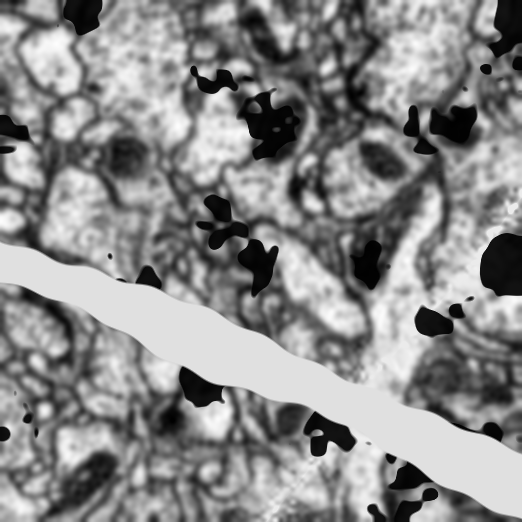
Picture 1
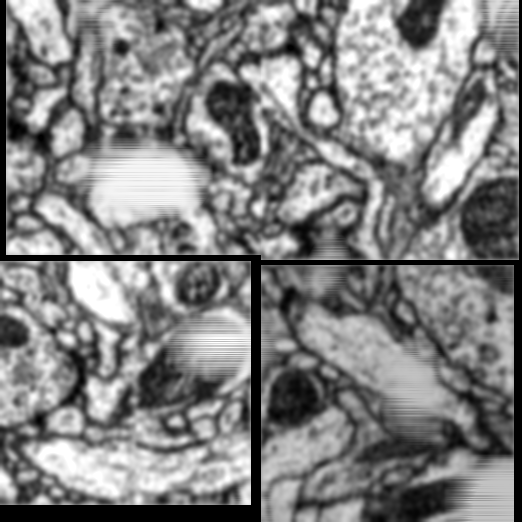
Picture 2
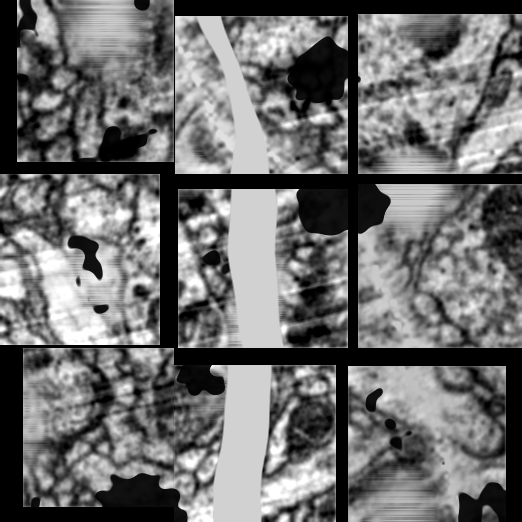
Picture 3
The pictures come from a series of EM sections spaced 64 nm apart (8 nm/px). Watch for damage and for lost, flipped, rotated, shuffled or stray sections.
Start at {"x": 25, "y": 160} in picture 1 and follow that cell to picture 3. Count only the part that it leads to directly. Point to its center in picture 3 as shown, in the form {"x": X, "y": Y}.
{"x": 80, "y": 328}

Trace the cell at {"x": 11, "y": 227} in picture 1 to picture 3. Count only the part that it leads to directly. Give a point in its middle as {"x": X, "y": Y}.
{"x": 5, "y": 277}

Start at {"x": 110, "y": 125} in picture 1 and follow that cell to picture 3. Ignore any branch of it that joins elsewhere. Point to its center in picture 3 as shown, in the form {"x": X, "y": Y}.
{"x": 29, "y": 198}

